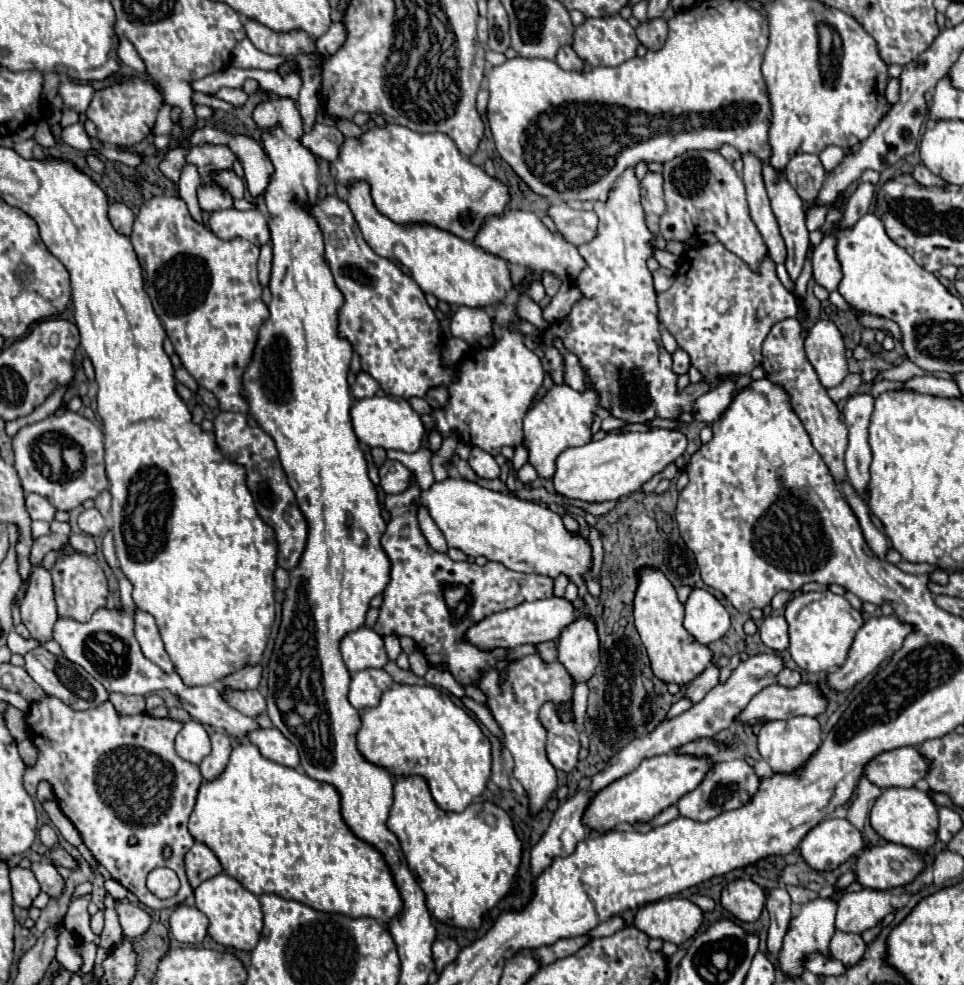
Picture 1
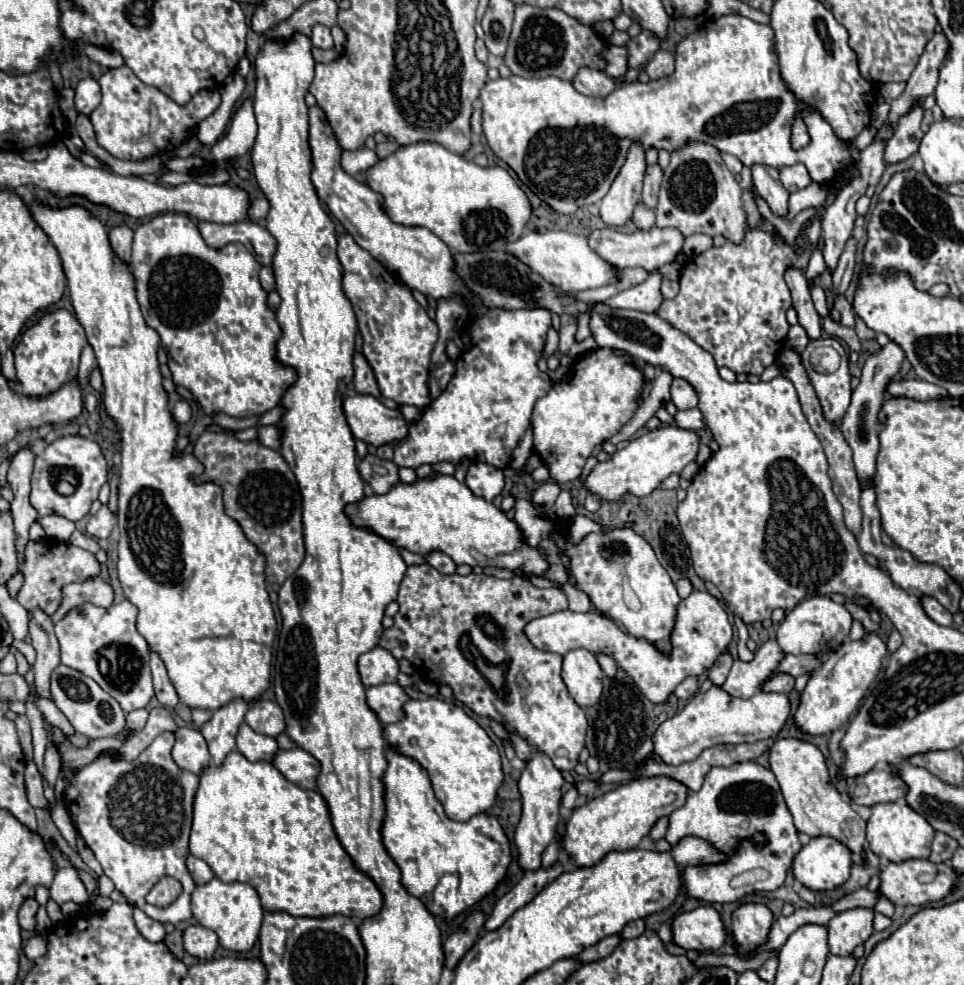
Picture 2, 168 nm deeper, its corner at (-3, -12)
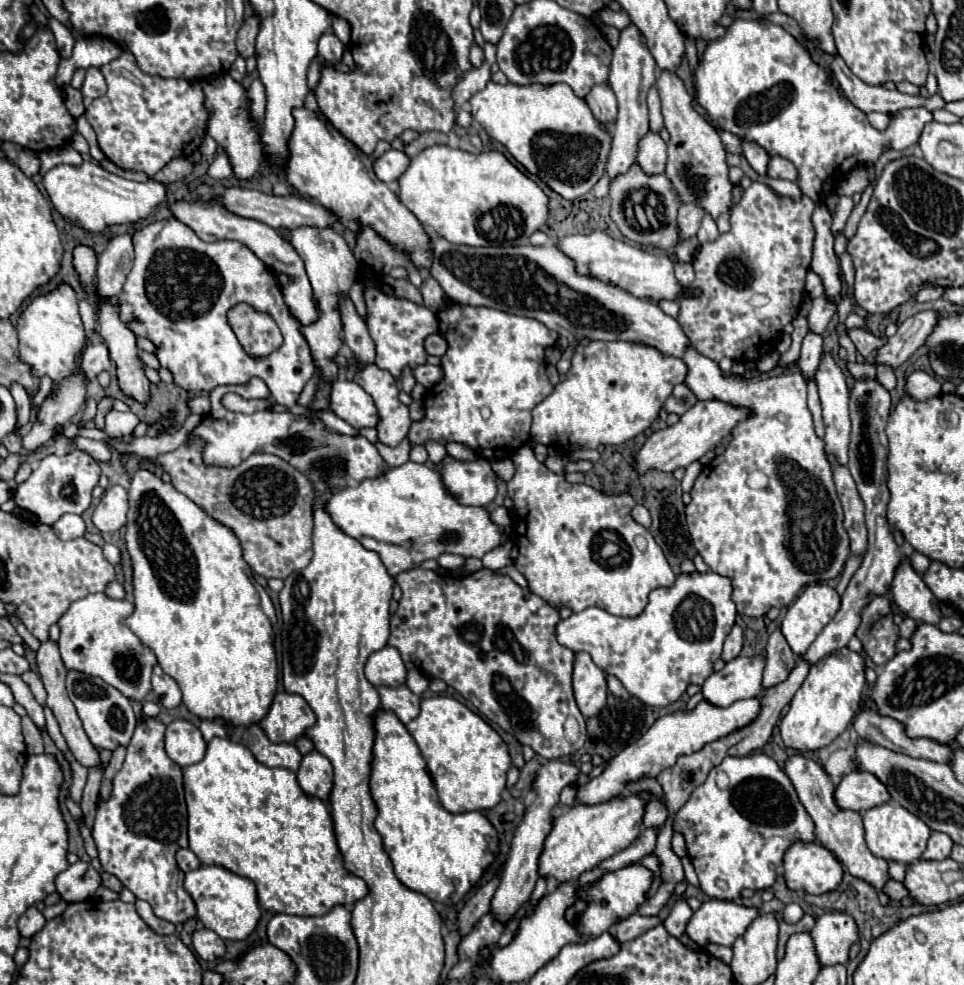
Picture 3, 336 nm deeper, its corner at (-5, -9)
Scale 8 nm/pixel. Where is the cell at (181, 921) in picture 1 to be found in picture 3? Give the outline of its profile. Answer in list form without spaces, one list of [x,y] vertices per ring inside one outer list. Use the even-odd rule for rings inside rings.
[[[207,928],[197,930],[193,934],[193,948],[205,962],[213,962],[217,958],[223,958],[225,954],[223,940],[213,930],[207,930]]]

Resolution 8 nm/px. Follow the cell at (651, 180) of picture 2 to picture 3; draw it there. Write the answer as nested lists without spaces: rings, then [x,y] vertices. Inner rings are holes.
[[[649,130],[637,144],[637,162],[647,174],[663,174],[667,162],[667,144],[661,136]]]

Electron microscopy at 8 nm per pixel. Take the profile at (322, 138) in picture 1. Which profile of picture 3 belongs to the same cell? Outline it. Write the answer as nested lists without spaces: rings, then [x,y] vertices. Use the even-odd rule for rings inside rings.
[[[389,150],[385,152],[377,162],[373,162],[375,174],[383,180],[383,182],[395,182],[399,180],[399,176],[409,168],[409,156],[401,150]]]

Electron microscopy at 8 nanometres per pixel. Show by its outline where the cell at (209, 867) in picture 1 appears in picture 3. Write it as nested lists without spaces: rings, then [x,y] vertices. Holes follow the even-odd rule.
[[[181,848],[177,854],[175,854],[175,858],[177,858],[177,866],[185,872],[185,870],[195,870],[197,866],[201,866],[201,862],[199,862],[199,858],[189,850],[189,848]]]

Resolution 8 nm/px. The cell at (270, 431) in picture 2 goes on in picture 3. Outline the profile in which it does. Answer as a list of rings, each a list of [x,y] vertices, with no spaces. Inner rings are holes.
[[[251,378],[245,384],[235,386],[217,386],[211,390],[211,412],[203,416],[201,424],[191,432],[189,438],[201,438],[205,442],[203,446],[203,462],[207,466],[219,466],[219,468],[235,468],[243,460],[247,460],[255,452],[275,454],[287,464],[295,466],[303,474],[311,472],[325,472],[331,466],[341,464],[345,468],[345,474],[361,482],[365,478],[375,478],[381,474],[383,458],[377,454],[375,444],[371,444],[365,436],[345,436],[335,430],[329,430],[319,418],[311,416],[295,416],[291,412],[273,412],[263,410],[255,414],[235,414],[223,408],[219,402],[223,394],[235,392],[243,398],[269,398],[269,388],[261,378]]]

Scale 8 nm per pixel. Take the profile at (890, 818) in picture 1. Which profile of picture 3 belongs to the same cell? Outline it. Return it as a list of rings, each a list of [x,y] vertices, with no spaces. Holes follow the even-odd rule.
[[[881,804],[881,806],[865,810],[861,816],[863,816],[863,826],[865,826],[865,842],[875,856],[885,858],[885,860],[905,862],[905,864],[911,864],[913,860],[921,858],[927,846],[927,840],[931,836],[929,826],[925,826],[921,818],[917,818],[915,814],[909,814],[909,810],[897,804]]]

